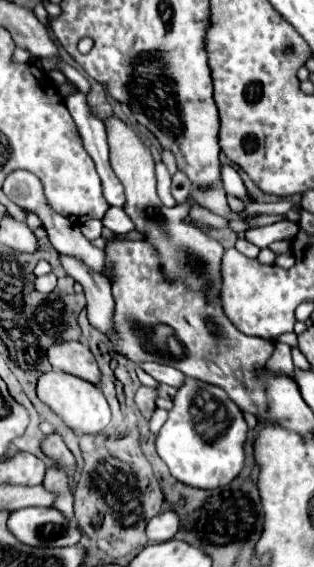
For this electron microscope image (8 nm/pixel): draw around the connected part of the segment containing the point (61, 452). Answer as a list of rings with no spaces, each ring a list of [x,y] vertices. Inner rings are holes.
[[[50,434],[50,436],[44,440],[42,450],[44,450],[48,456],[58,458],[58,460],[62,460],[62,462],[68,464],[68,466],[74,464],[74,456],[72,456],[72,452],[68,450],[68,446],[64,444],[64,440],[60,438],[60,434]]]

